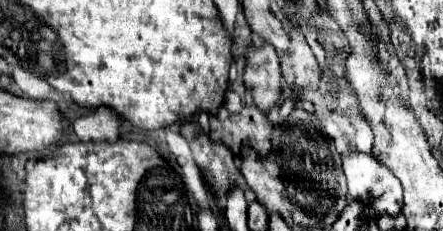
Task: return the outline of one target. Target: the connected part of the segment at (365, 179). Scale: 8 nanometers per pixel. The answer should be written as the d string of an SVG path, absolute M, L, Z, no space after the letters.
M349 147L345 153L345 177L347 177L347 185L349 185L349 197L357 197L361 201L365 201L367 205L373 205L375 213L389 213L389 215L399 215L401 213L401 205L403 205L403 189L401 183L397 181L397 177L393 175L393 171L383 165L373 153L363 153L359 149Z

